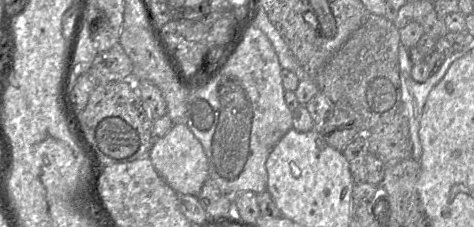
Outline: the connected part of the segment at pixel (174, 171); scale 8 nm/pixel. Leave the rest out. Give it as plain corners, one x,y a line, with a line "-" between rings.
175,122
165,136
155,139
147,156
158,174
176,193
197,196
209,178
208,160
203,146
183,122

